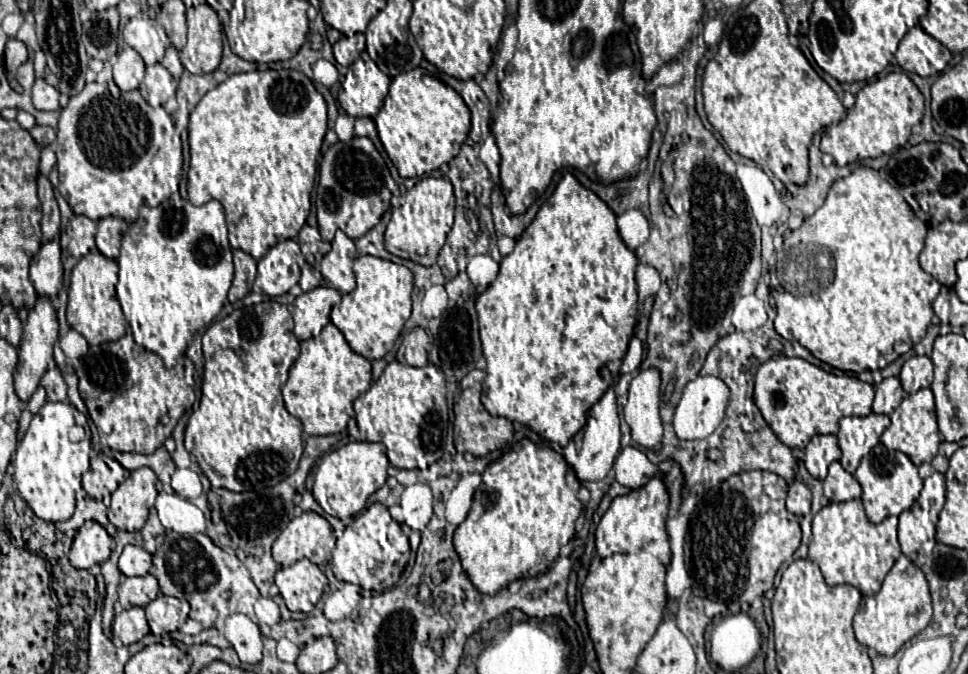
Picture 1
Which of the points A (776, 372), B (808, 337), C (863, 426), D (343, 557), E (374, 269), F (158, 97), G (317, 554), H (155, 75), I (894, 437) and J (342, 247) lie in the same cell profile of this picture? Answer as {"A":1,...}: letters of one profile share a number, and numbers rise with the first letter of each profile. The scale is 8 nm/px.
{"A":1,"B":2,"C":3,"D":4,"E":5,"F":6,"G":7,"H":6,"I":8,"J":9}

